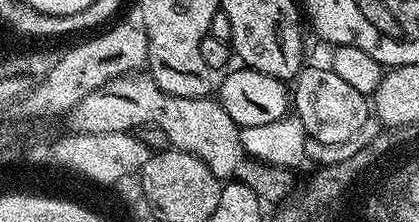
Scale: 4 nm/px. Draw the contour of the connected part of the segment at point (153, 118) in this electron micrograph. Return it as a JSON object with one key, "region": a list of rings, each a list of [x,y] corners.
{"region":[[[137,71],[127,77],[119,77],[103,85],[98,91],[90,91],[73,107],[70,114],[75,132],[105,133],[106,131],[140,131],[143,125],[152,129],[161,129],[169,146],[184,153],[193,153],[215,177],[240,181],[255,191],[261,202],[278,201],[284,203],[293,196],[291,168],[268,165],[266,162],[253,160],[244,152],[241,128],[226,115],[219,100],[211,96],[198,99],[182,99],[170,95],[154,83],[147,72]]]}

